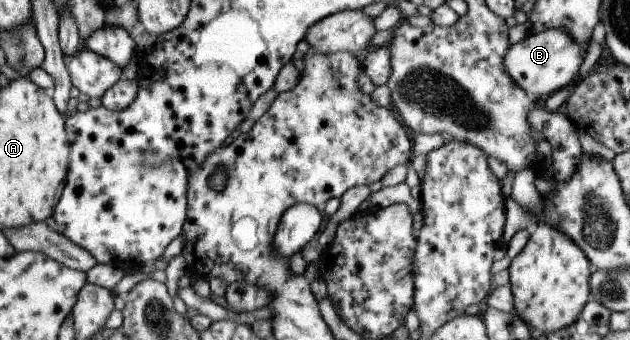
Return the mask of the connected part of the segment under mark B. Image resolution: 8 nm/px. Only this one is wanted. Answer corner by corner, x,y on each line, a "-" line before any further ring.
547,29
538,33
530,32
524,39
515,44
510,44
502,60
502,67
505,74
517,85
525,94
534,101
542,101
541,96
547,97
558,90
568,88
577,74
579,65
583,59
583,51
571,40
568,34
561,29

